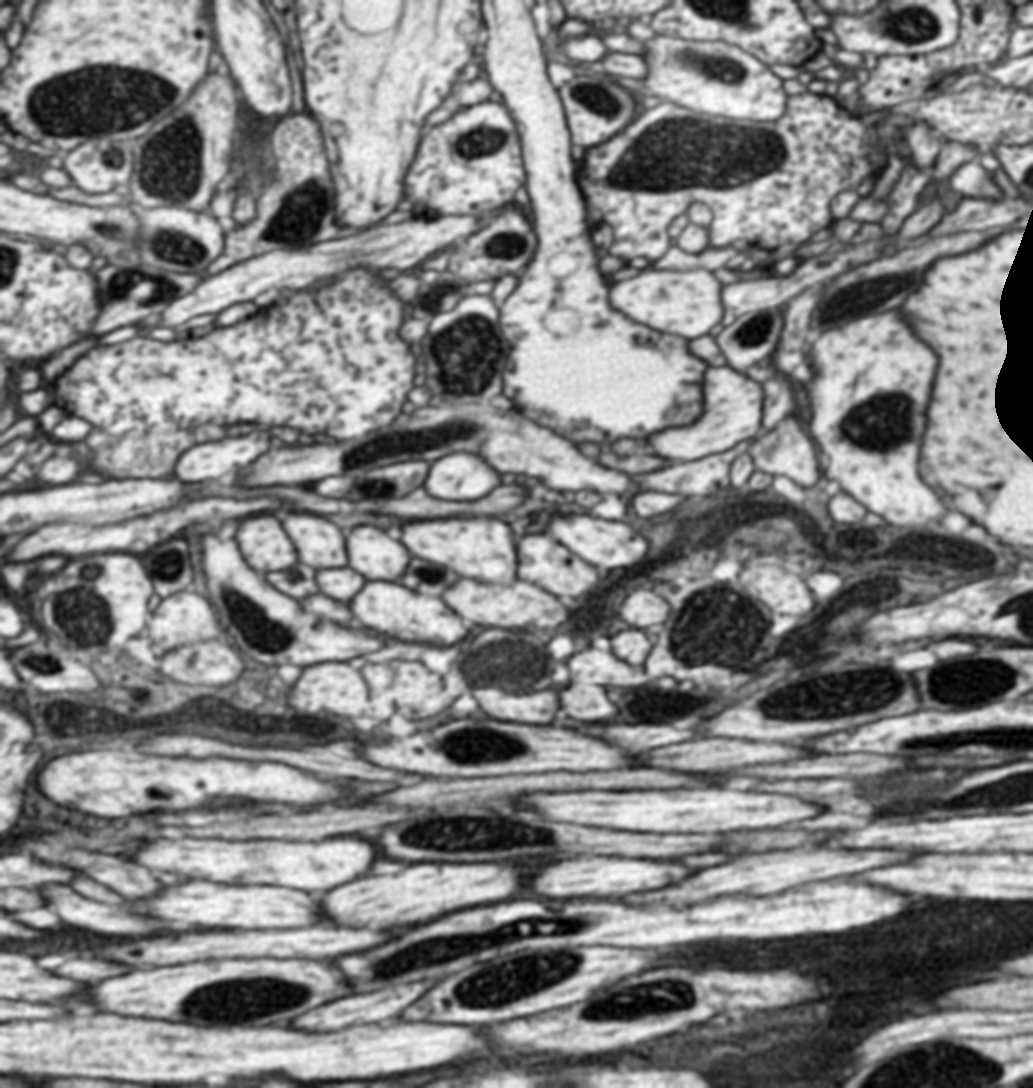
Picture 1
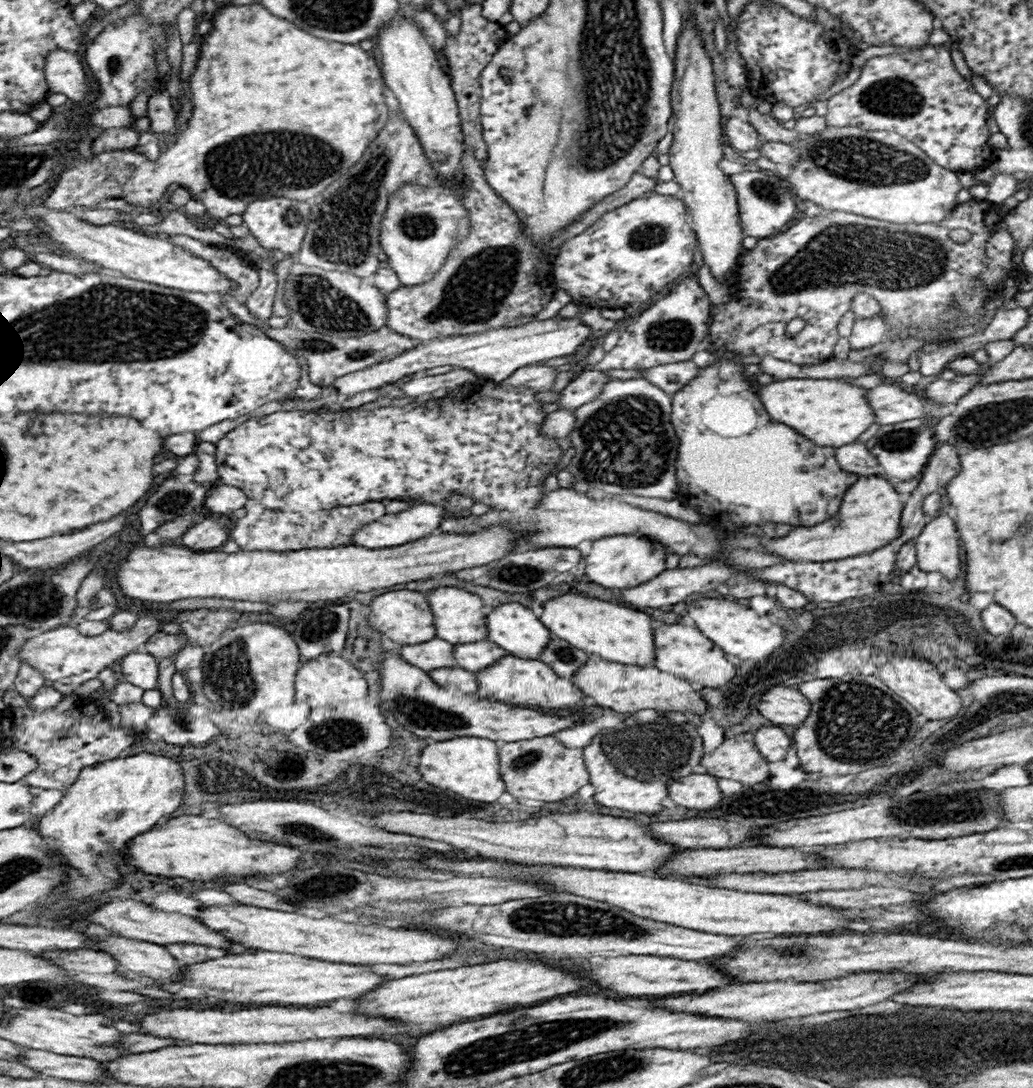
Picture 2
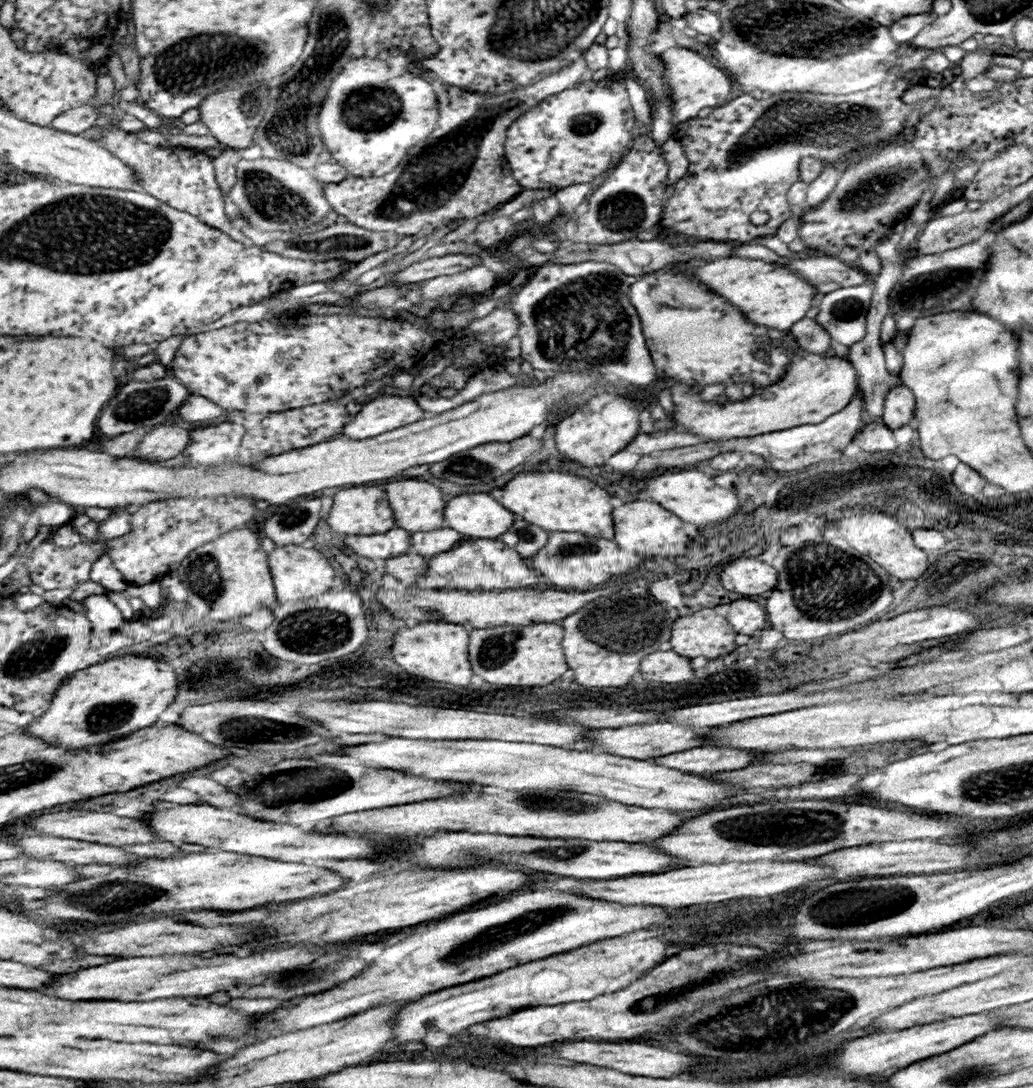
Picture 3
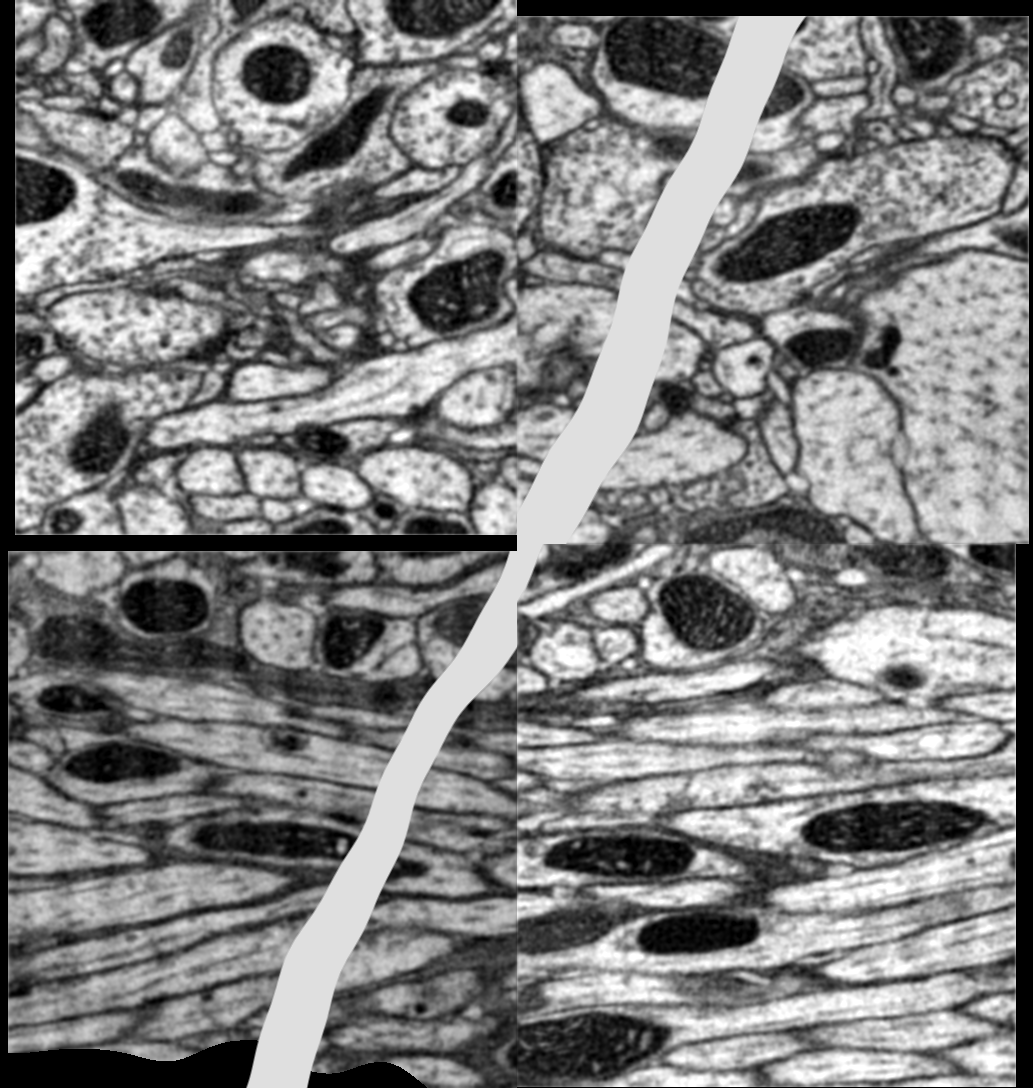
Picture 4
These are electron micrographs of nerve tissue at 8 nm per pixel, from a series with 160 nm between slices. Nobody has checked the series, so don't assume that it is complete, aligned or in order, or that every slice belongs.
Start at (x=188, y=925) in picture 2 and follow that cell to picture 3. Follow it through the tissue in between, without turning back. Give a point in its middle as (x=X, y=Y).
(x=103, y=829)

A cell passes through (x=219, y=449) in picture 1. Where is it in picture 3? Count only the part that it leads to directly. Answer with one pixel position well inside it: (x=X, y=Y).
(x=385, y=414)

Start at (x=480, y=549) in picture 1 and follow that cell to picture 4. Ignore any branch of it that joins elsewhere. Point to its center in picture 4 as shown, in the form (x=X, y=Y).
(x=420, y=478)

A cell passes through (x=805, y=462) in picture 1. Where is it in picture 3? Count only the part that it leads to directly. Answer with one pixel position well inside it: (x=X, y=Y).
(x=898, y=411)

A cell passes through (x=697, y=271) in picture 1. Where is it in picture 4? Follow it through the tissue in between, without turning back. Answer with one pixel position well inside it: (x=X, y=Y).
(x=589, y=322)

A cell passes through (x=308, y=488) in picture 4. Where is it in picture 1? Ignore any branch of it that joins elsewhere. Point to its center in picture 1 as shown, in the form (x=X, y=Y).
(x=370, y=552)

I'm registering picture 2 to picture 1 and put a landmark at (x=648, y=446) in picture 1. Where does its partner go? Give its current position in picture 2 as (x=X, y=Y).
(x=807, y=545)

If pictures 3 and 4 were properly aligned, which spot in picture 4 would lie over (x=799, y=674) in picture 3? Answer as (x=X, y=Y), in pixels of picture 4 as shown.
(x=669, y=706)

